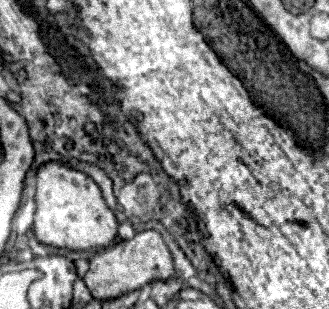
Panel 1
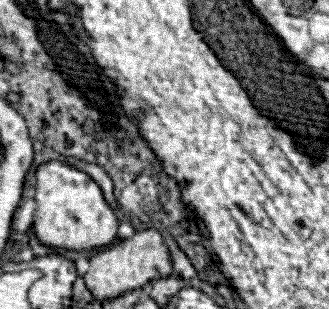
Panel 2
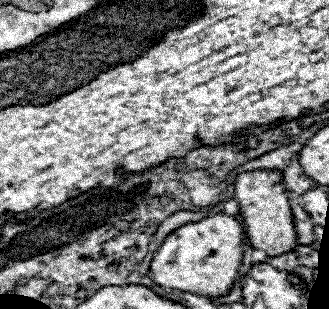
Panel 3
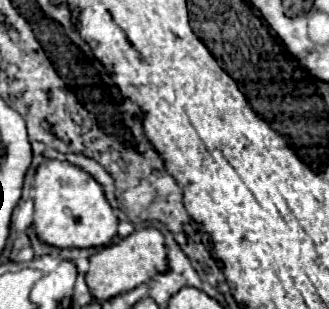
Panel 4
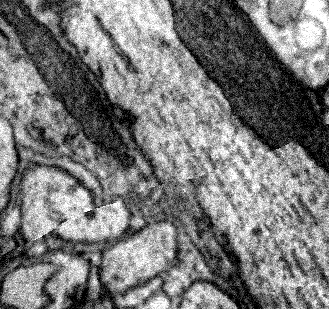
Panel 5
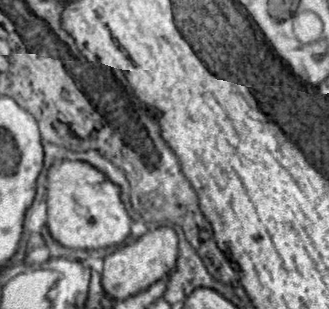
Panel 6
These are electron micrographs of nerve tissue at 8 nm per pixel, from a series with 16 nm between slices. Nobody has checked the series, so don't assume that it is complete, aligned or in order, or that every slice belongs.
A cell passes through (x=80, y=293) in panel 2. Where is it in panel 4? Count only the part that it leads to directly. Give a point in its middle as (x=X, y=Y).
(x=82, y=297)

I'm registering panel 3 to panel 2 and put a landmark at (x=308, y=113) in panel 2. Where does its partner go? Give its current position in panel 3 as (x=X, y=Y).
(x=150, y=6)

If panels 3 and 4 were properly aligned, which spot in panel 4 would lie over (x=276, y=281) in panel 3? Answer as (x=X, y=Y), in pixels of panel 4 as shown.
(x=60, y=287)

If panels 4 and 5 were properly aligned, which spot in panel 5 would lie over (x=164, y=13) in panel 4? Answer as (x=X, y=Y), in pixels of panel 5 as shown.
(x=151, y=19)

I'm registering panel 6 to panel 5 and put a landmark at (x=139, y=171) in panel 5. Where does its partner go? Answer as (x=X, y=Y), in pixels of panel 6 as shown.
(x=166, y=166)

